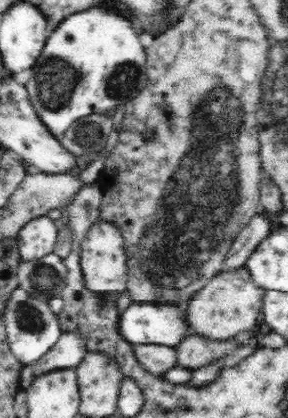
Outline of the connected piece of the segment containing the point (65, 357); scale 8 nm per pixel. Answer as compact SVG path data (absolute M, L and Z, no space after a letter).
M63 331L54 346L36 362L23 367L22 388L30 386L36 377L58 369L75 369L88 352L83 338L76 331Z

